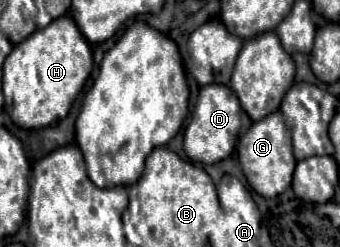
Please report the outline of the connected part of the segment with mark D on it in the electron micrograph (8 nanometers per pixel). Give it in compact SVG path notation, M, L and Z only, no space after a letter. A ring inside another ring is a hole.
M206 85L200 89L192 119L184 129L184 151L196 163L218 163L226 159L238 139L240 131L240 101L236 93L226 85Z

